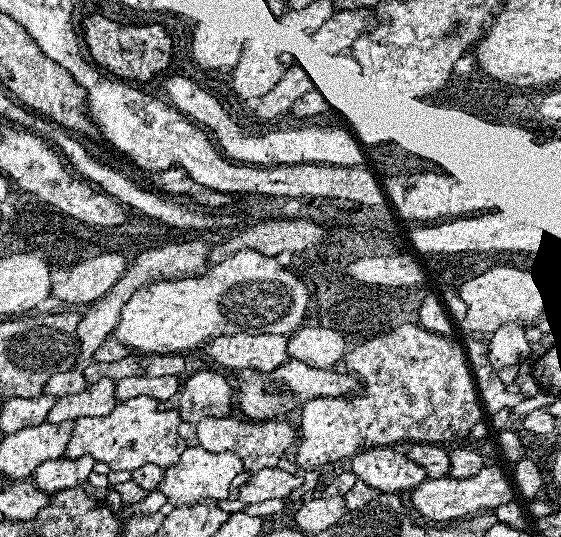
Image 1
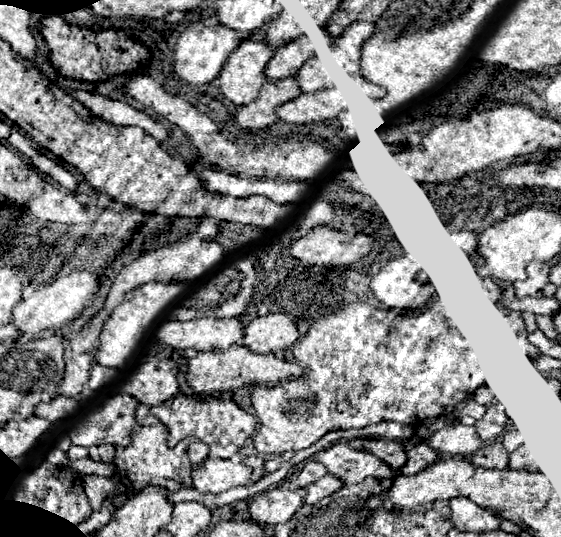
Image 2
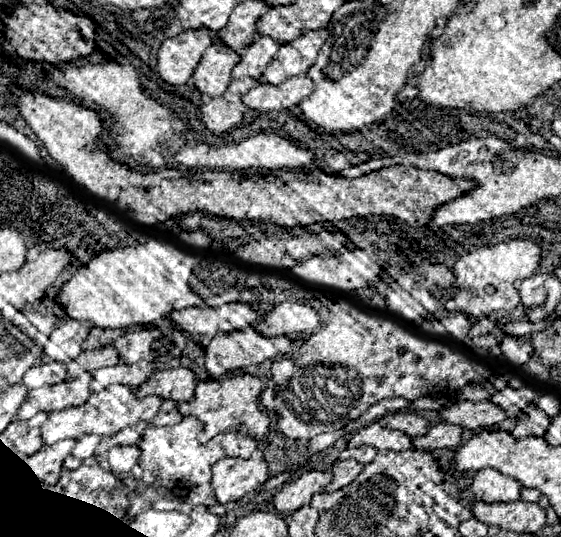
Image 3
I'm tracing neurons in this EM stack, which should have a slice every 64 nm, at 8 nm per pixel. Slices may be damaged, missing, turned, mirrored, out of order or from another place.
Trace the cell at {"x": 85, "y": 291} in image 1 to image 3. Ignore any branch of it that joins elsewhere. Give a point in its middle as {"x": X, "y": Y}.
{"x": 32, "y": 279}

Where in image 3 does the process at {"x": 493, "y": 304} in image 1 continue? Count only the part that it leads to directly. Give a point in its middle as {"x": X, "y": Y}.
{"x": 485, "y": 281}

